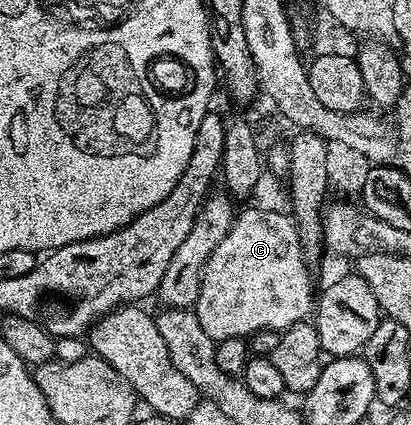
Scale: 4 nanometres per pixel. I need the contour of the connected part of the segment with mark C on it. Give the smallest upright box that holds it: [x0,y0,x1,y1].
[193,208,316,343]

